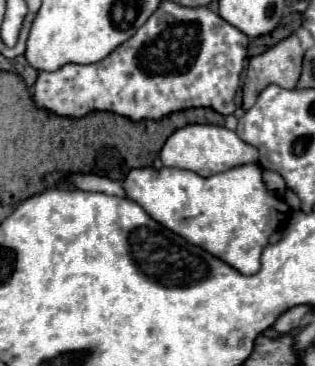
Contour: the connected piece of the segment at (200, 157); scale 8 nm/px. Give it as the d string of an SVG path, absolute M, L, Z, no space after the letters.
M189 124L169 136L161 150L161 162L167 168L179 168L195 172L203 178L243 166L243 164L259 164L259 150L245 144L235 132L227 130L225 126L211 126L211 124Z

